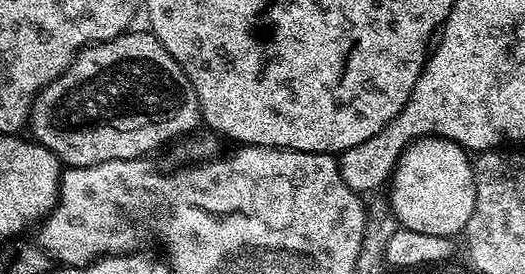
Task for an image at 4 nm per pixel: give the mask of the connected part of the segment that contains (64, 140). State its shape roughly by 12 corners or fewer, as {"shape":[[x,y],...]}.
{"shape":[[137,29],[78,50],[32,137],[66,167],[198,129],[197,93]]}

